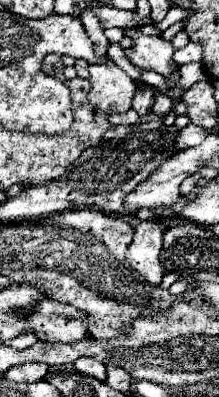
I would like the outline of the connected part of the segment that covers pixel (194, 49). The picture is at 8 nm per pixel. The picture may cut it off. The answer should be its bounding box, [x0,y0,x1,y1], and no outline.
[174,42,202,64]

